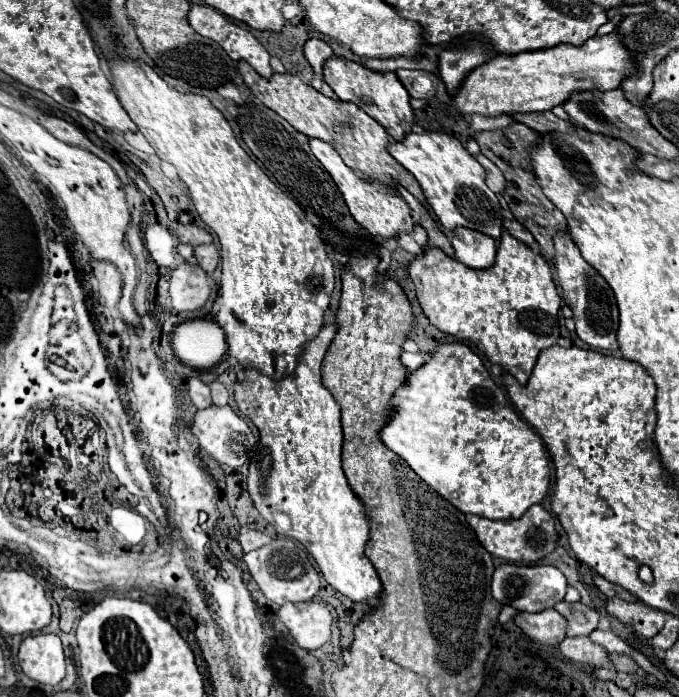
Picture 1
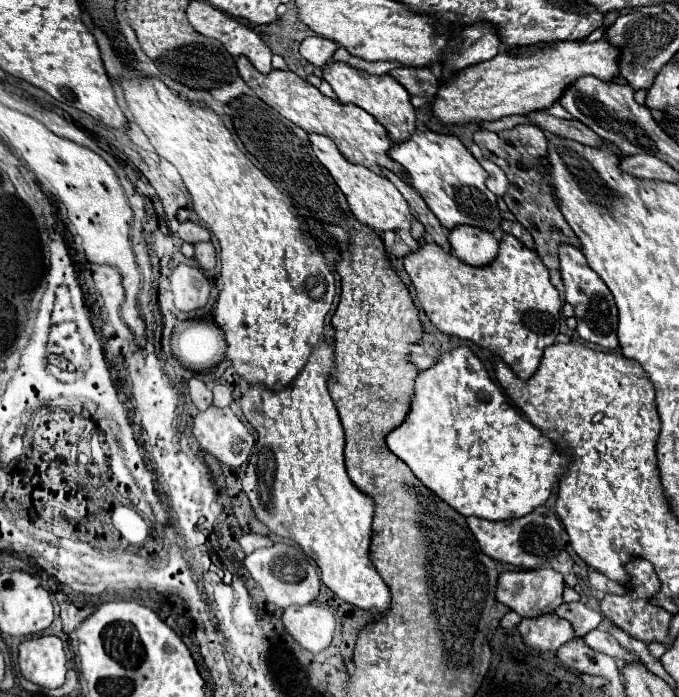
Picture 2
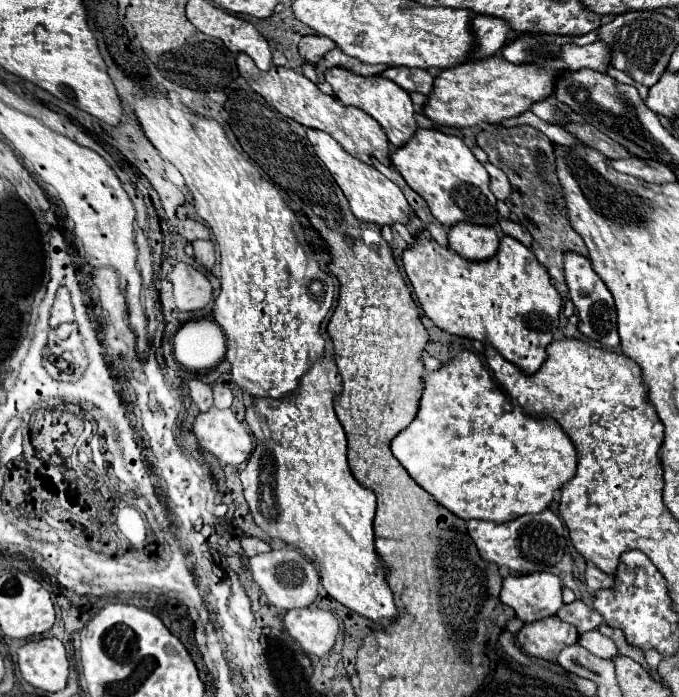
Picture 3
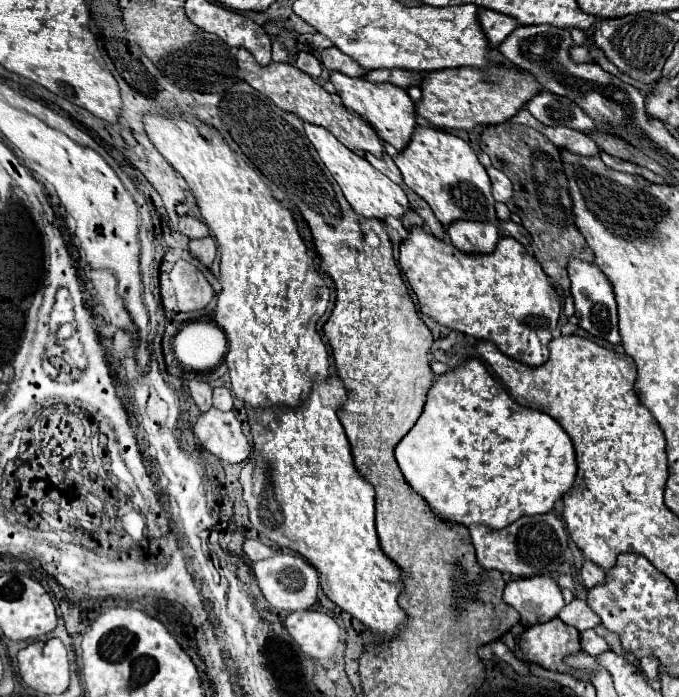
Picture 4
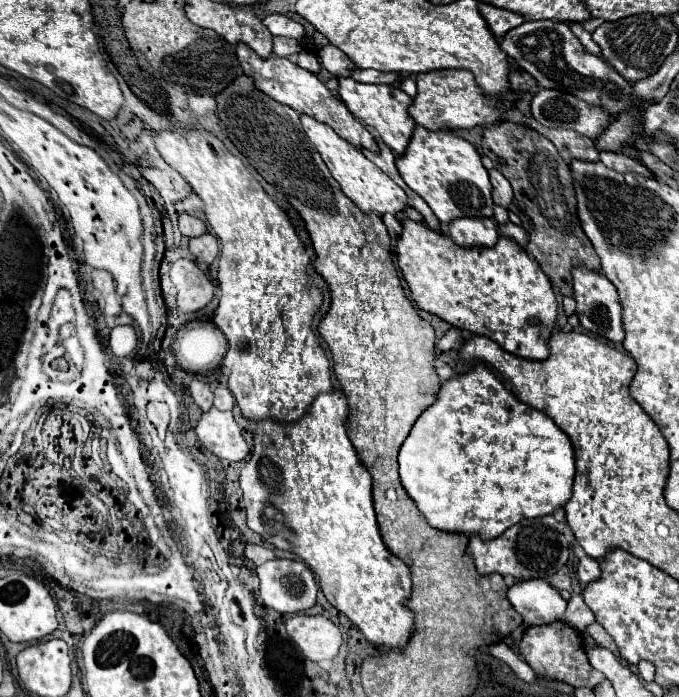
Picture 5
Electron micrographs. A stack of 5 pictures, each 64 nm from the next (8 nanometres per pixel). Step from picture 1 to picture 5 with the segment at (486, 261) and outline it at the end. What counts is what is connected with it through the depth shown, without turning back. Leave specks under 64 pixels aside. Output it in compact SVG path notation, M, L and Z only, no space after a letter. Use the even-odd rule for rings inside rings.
M456 218L448 224L448 234L460 246L494 246L498 226L492 218Z

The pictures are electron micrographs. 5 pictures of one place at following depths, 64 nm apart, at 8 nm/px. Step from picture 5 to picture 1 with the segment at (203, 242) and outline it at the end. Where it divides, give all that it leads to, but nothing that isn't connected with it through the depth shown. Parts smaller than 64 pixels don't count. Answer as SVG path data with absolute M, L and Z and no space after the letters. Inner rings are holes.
M200 244L194 248L194 258L198 260L200 268L204 268L204 272L212 274L218 266L218 250L214 244Z

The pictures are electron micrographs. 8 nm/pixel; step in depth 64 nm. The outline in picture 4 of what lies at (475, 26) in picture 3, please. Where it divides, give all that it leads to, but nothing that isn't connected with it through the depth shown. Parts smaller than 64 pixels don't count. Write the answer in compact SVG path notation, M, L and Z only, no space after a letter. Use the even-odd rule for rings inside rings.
M478 8L478 18L492 48L496 48L518 26L512 16L504 16L502 12L490 12L488 8Z

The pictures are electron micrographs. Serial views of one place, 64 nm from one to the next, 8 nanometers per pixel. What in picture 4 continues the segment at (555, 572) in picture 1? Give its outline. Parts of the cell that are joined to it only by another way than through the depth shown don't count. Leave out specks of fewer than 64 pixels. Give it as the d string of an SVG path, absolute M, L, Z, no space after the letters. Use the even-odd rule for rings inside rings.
M548 576L512 580L504 590L504 600L520 614L522 626L554 620L564 608L562 592Z

